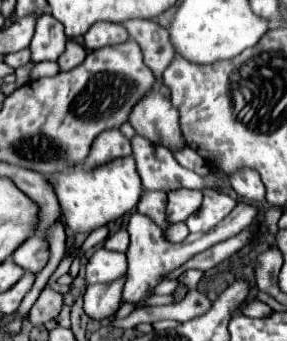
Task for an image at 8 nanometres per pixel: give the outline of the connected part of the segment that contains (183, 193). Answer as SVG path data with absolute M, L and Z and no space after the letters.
M187 188L171 190L167 196L169 196L167 224L185 222L193 212L197 212L197 208L201 206L201 198L203 198L203 194L199 190L187 190Z

